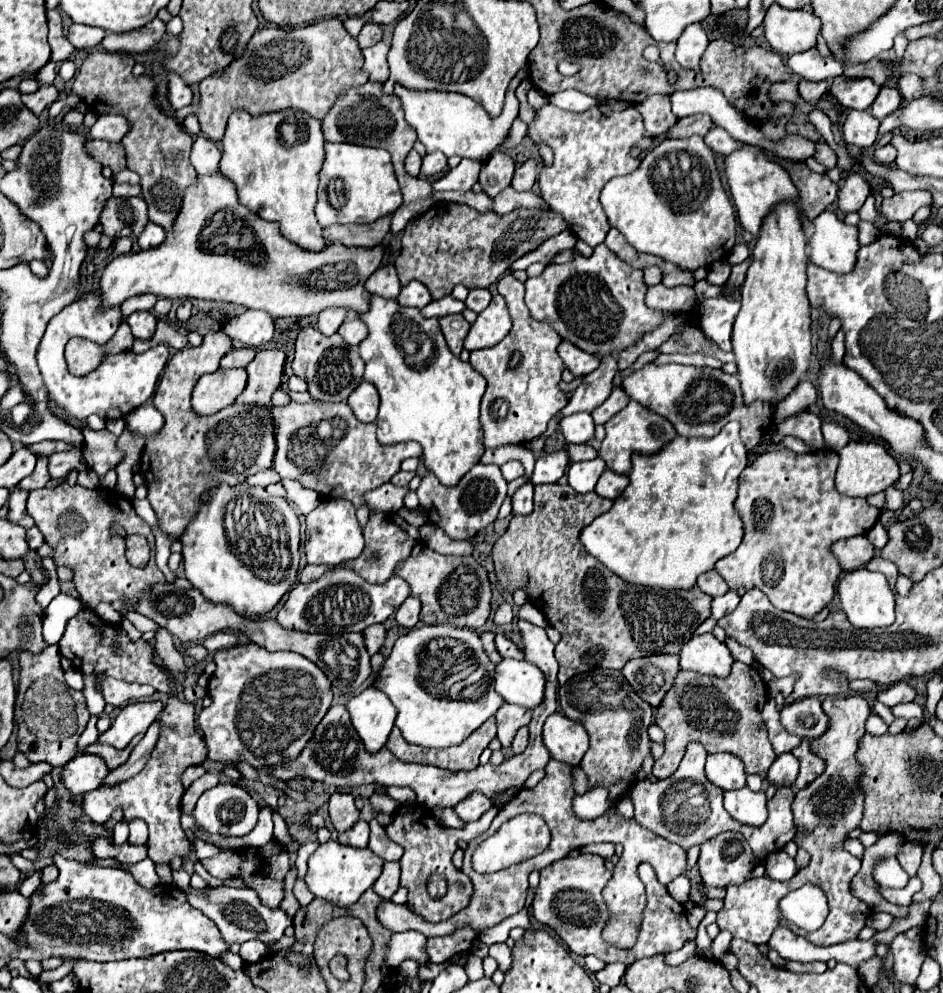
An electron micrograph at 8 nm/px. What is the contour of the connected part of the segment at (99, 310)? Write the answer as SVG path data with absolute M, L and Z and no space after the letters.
M88 294L84 298L74 300L68 304L68 308L62 308L46 328L46 334L42 338L42 344L38 348L38 366L44 376L44 384L48 386L50 398L56 400L56 404L72 414L78 420L86 420L90 414L98 414L104 420L116 420L128 416L132 410L136 410L140 404L148 402L158 386L158 380L168 364L168 346L158 344L148 348L142 354L134 352L120 352L120 354L104 354L100 366L92 370L88 376L72 376L68 372L66 360L64 360L64 346L72 336L88 338L96 344L106 344L116 328L118 328L118 312L116 308L104 308L98 294Z

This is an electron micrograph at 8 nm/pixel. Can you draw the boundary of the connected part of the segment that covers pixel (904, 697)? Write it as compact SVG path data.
M896 682L896 684L888 686L886 690L880 690L876 694L876 698L878 698L878 702L892 708L892 706L896 706L900 702L912 702L916 698L916 690L906 682Z

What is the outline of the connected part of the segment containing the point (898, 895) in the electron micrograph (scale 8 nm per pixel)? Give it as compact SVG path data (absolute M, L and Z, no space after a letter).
M914 876L910 878L910 882L900 888L900 890L894 890L894 888L882 888L878 886L878 892L884 896L884 900L892 902L892 904L898 904L898 906L910 906L912 904L912 896L920 890L920 880Z

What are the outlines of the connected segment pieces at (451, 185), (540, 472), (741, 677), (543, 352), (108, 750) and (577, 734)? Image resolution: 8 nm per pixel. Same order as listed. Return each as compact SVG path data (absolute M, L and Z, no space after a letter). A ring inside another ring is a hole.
M462 160L456 168L450 168L442 178L432 184L433 190L470 190L472 184L478 180L480 168L482 162L476 164L474 160Z
M566 446L552 452L552 454L542 454L536 460L536 466L534 466L534 472L532 472L532 484L558 482L564 476L568 464L570 464L570 460L568 460Z
M734 662L732 672L726 678L680 670L654 716L654 722L664 732L664 754L660 760L654 760L652 776L672 776L672 772L684 758L686 746L690 742L700 742L710 754L730 752L738 756L746 766L746 774L760 774L764 780L768 780L766 772L774 762L774 750L760 716L766 702L768 690L762 676L756 668L742 662ZM750 680L758 680L758 694L756 686Z
M510 272L498 280L498 292L508 304L512 330L500 344L470 352L472 368L488 382L480 416L486 448L530 442L546 432L548 420L568 402L566 394L558 388L560 374L564 370L564 362L556 352L562 342L560 334L550 324L538 322L530 316L530 310L524 304L524 284Z
M142 733L136 735L124 750L118 750L112 746L108 746L108 744L98 744L98 742L96 742L96 744L90 744L84 752L86 752L86 754L98 754L98 756L102 756L104 762L106 762L106 766L108 766L108 770L114 770L114 768L118 768L120 764L124 764L124 762L128 760L130 752L132 752L133 748L143 736L144 734Z
M554 712L544 722L544 744L552 758L578 766L588 750L588 734L582 724L568 720L562 712Z

